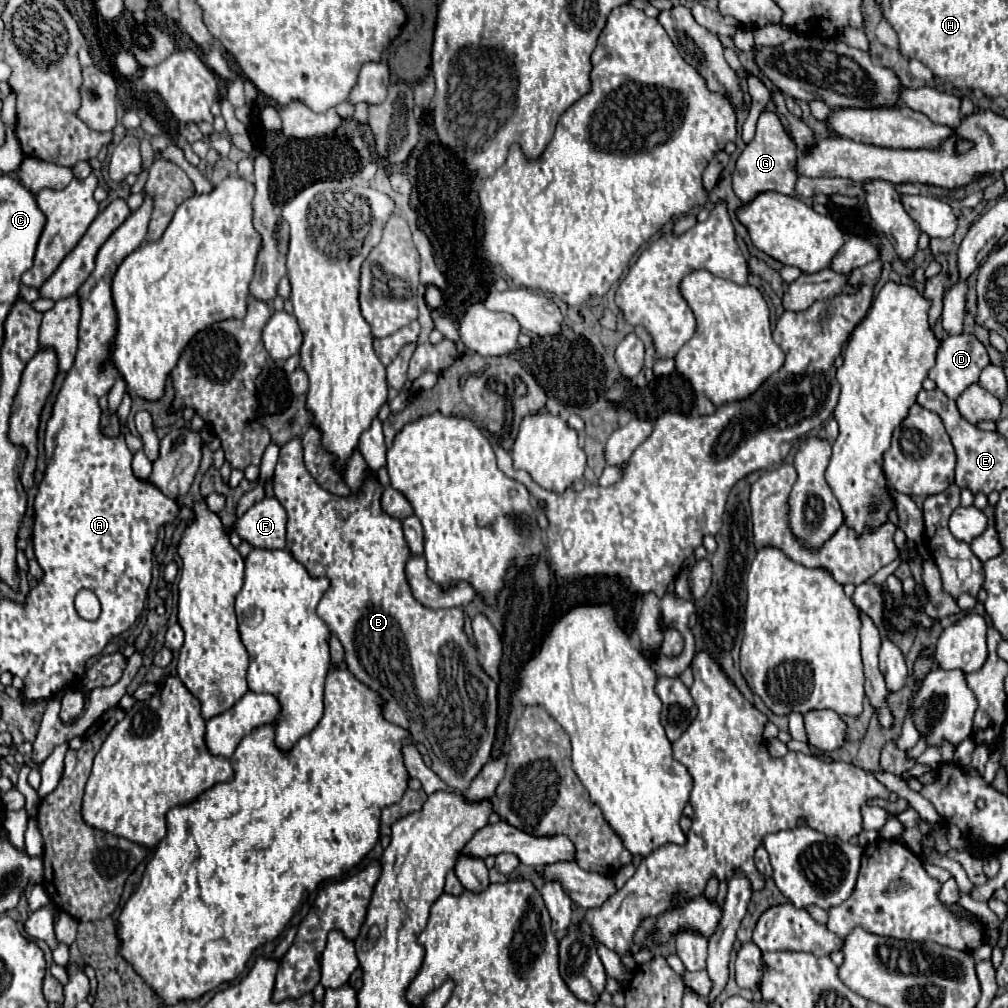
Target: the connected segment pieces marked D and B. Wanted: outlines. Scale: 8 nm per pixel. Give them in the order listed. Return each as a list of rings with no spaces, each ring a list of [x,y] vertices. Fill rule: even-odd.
[[[950,336],[938,350],[936,366],[930,370],[930,378],[948,398],[956,400],[970,384],[978,382],[978,376],[988,362],[986,348],[976,336]]]
[[[294,438],[290,440],[284,448],[280,448],[280,456],[278,456],[278,464],[274,470],[274,478],[272,478],[272,486],[274,486],[274,494],[278,498],[278,502],[284,506],[286,514],[288,514],[288,524],[286,524],[286,548],[290,550],[290,554],[308,570],[308,574],[312,578],[328,578],[330,580],[330,588],[324,592],[320,604],[318,604],[318,616],[328,624],[330,632],[342,642],[344,646],[344,656],[346,656],[346,668],[362,682],[366,684],[370,690],[374,690],[382,700],[382,716],[408,730],[414,742],[422,742],[428,750],[428,756],[432,758],[432,770],[456,792],[464,792],[470,782],[476,778],[476,774],[482,770],[482,766],[490,760],[490,750],[492,750],[492,742],[494,742],[494,734],[496,734],[496,722],[498,722],[498,684],[482,670],[480,662],[478,662],[478,654],[476,648],[470,642],[470,636],[464,632],[464,610],[460,608],[460,614],[456,608],[448,608],[448,610],[430,610],[424,608],[422,604],[418,604],[410,592],[410,586],[406,582],[406,574],[404,574],[404,566],[406,566],[406,558],[410,558],[410,548],[406,546],[404,534],[402,534],[402,524],[400,520],[388,516],[382,512],[380,508],[380,496],[382,496],[382,486],[376,478],[368,478],[362,492],[358,496],[350,494],[348,498],[340,498],[330,494],[328,490],[320,488],[318,482],[314,482],[312,474],[306,470],[304,462],[302,462],[302,440]]]

